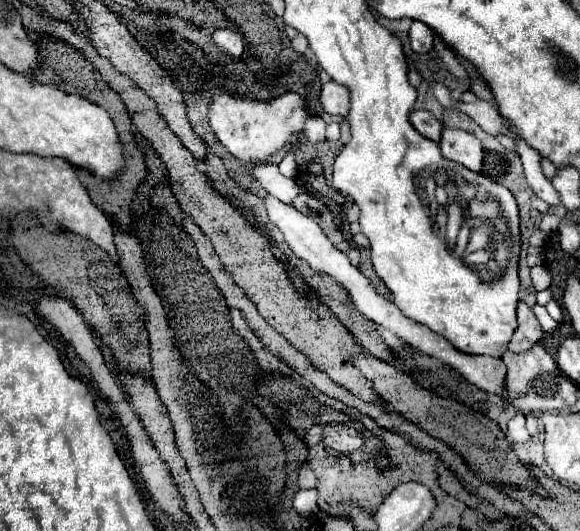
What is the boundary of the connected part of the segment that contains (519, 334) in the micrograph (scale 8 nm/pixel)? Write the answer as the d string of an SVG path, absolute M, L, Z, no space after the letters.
M519 301L517 305L517 329L509 341L509 351L527 351L531 349L539 339L541 339L543 331L539 321L535 319L531 307L527 307L523 301Z

